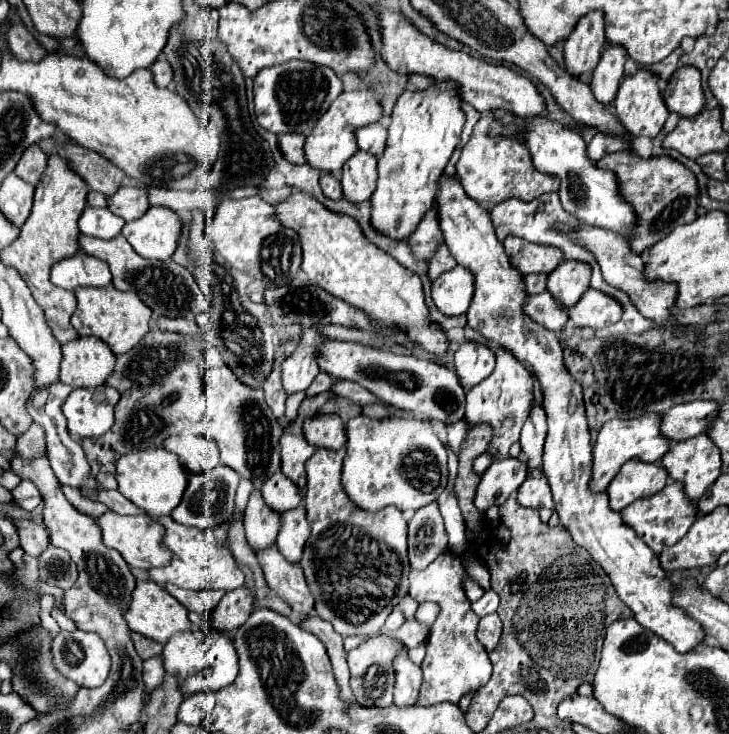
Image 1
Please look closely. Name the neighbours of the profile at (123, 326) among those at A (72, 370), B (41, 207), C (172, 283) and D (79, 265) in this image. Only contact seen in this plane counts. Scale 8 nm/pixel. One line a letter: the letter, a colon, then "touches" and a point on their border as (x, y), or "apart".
A: touches (101, 340)
B: touches (72, 314)
C: touches (136, 295)
D: touches (93, 286)

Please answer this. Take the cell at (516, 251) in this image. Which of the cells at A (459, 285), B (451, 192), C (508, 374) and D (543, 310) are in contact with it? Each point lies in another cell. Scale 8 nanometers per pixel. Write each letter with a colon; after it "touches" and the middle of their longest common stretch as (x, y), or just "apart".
A: apart
B: touches (511, 259)
C: apart
D: apart

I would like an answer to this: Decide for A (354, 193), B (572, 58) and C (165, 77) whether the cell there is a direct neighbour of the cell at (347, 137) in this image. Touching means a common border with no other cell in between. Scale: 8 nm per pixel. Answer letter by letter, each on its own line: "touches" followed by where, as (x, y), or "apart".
A: touches (346, 160)
B: apart
C: apart

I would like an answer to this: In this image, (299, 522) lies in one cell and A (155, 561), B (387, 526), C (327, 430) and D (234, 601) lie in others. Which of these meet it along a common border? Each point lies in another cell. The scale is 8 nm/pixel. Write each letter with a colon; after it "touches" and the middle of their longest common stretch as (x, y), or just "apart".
A: apart
B: touches (309, 531)
C: apart
D: apart

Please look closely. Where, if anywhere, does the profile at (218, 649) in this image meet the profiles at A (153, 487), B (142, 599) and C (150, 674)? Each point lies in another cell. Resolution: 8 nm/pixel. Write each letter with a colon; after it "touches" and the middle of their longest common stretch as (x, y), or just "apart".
A: apart
B: touches (175, 633)
C: touches (163, 663)

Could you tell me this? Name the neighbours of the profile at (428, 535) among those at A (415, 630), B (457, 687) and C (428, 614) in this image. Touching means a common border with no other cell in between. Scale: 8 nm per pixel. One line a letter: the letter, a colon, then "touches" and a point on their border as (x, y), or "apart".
A: apart
B: touches (426, 566)
C: apart

